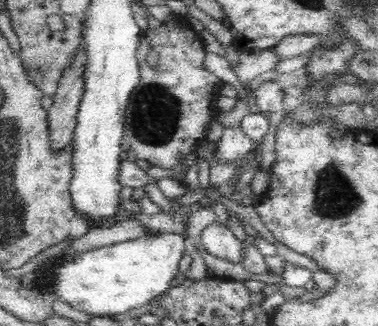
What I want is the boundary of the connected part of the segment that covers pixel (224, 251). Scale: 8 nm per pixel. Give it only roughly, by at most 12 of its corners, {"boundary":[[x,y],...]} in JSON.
{"boundary":[[210,224],[201,246],[240,264],[244,246],[228,226]]}

